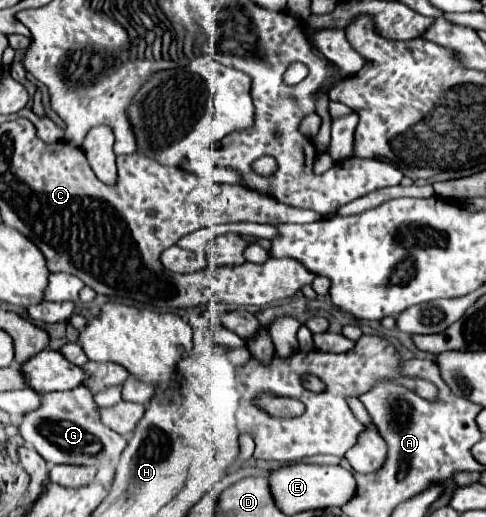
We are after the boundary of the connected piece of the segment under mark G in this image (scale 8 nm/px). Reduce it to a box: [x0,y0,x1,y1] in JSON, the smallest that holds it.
[22,388,126,466]

